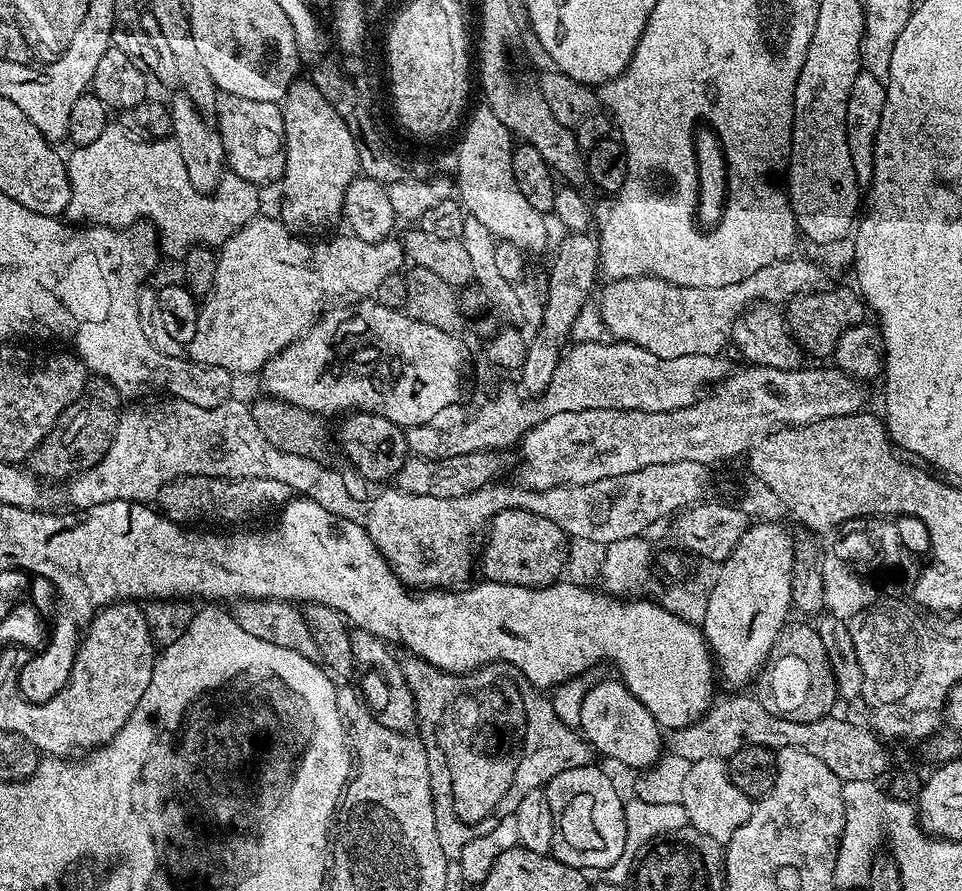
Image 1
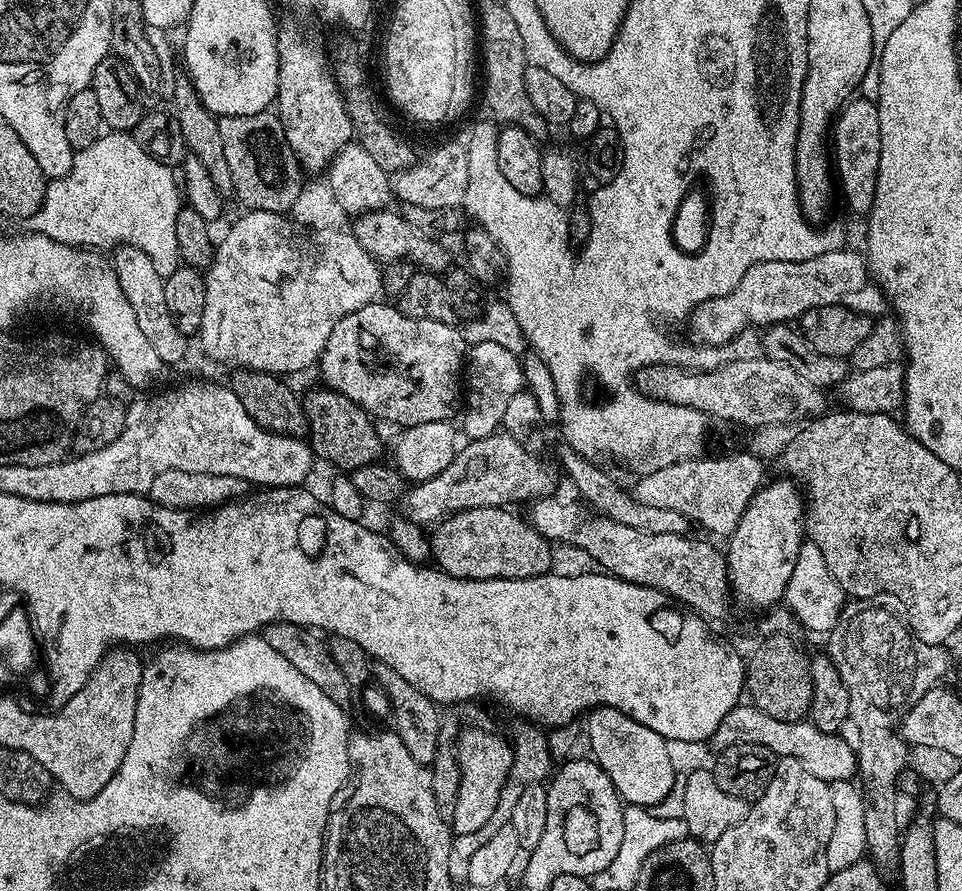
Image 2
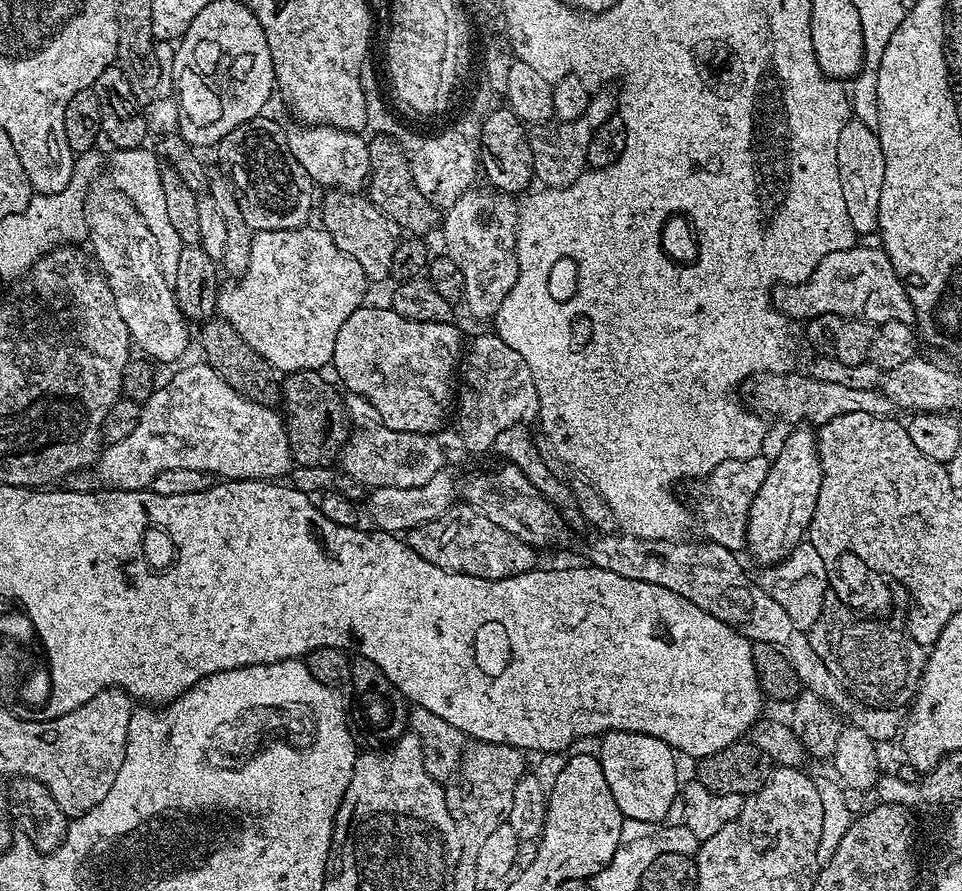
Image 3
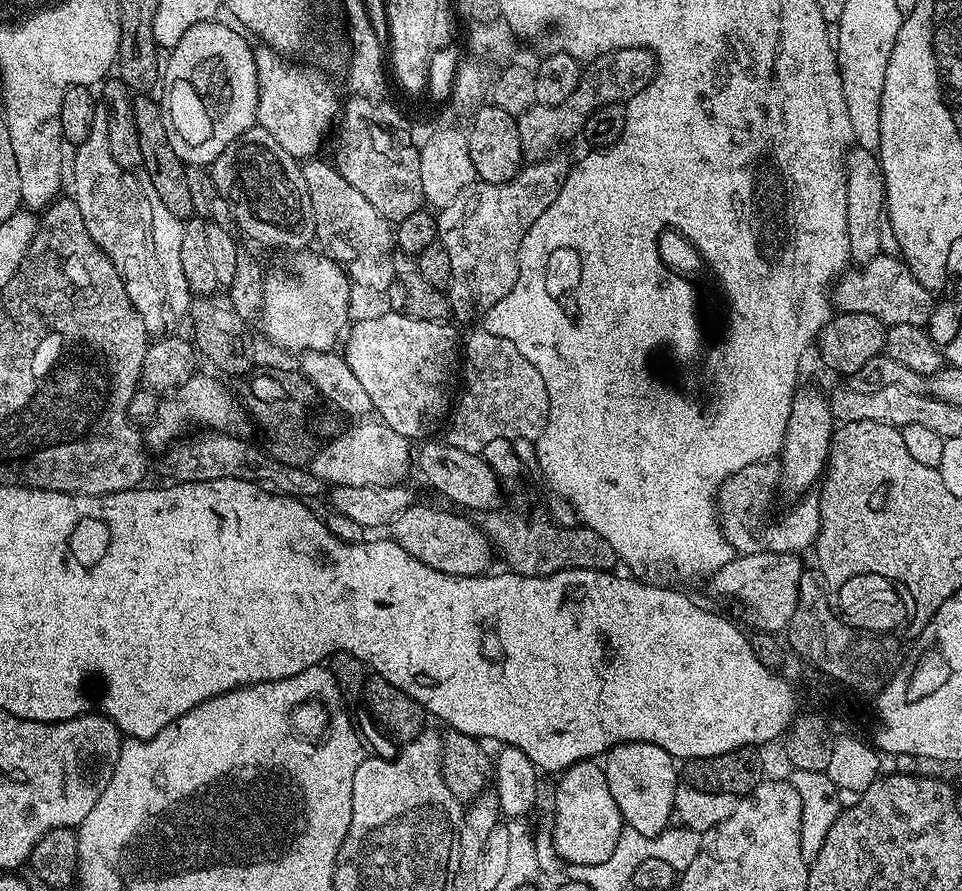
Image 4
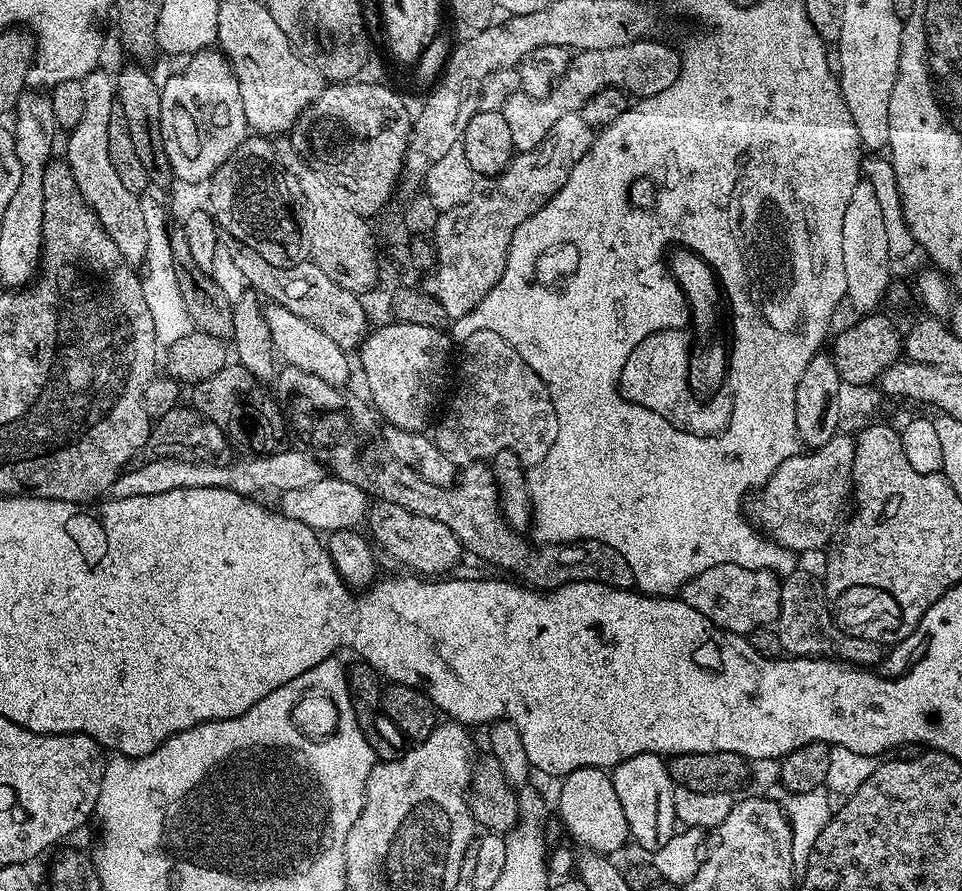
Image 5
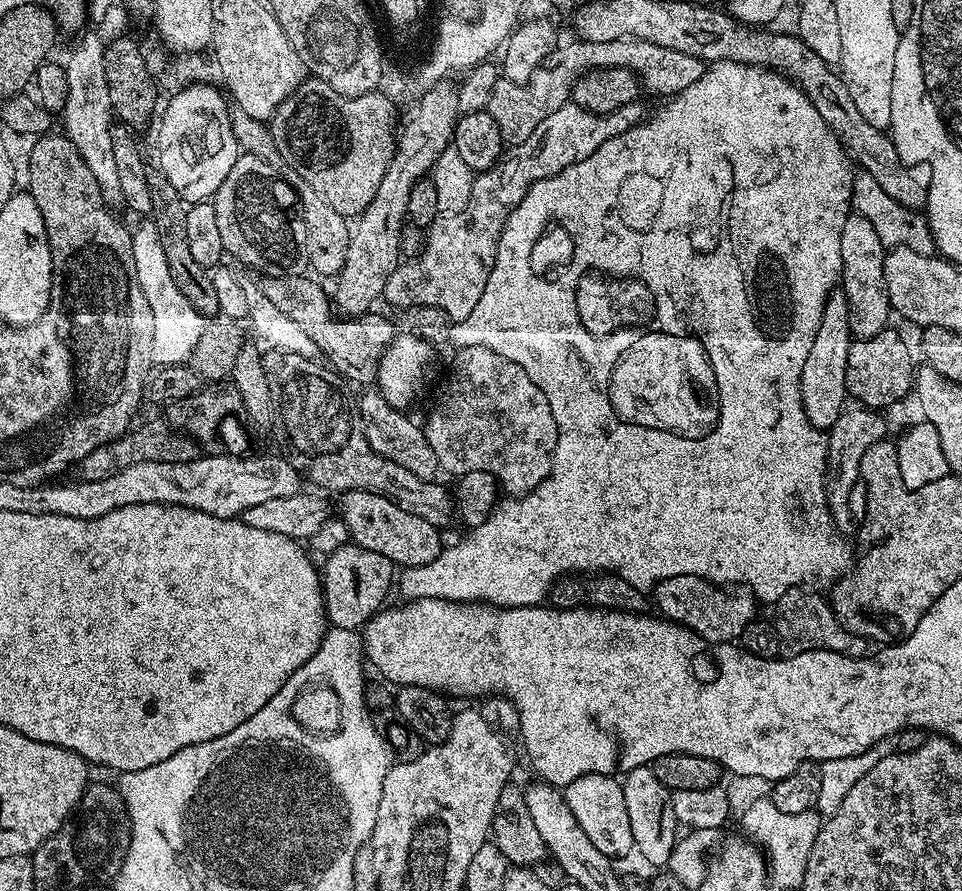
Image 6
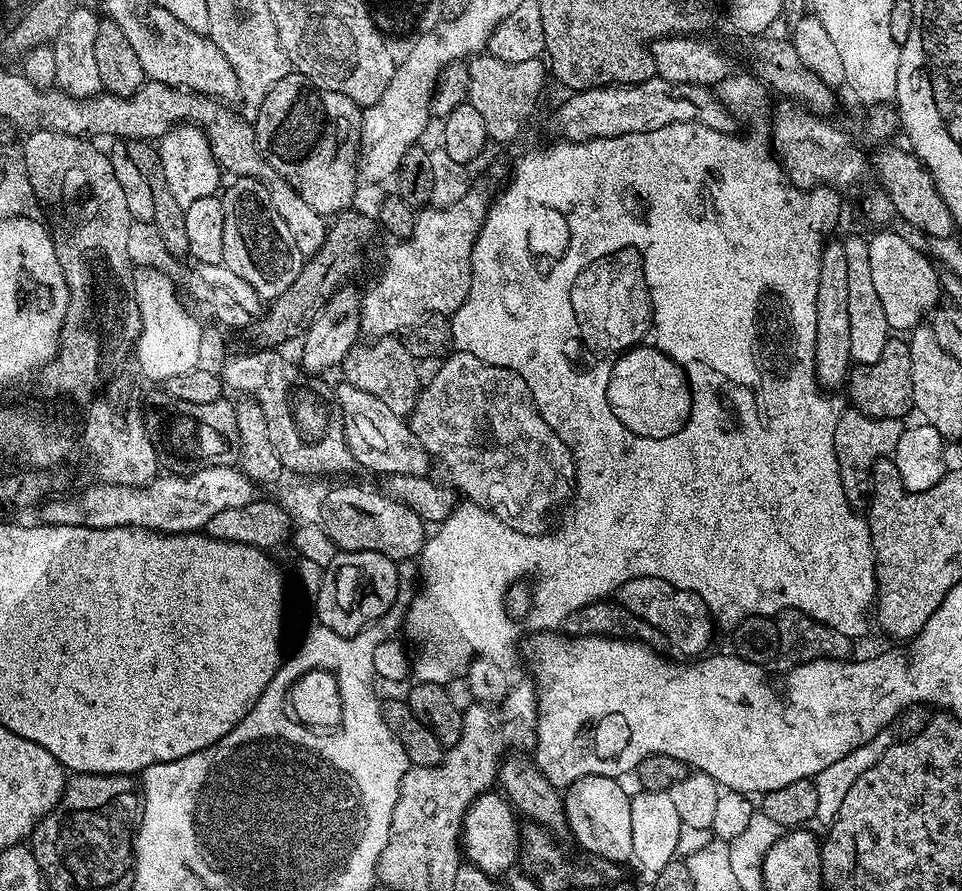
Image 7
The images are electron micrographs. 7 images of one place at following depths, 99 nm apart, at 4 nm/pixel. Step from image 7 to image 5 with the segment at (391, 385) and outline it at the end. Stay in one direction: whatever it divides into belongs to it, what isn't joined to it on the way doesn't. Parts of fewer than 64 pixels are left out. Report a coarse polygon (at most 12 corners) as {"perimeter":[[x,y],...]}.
{"perimeter":[[227,239],[249,289],[347,352],[370,321],[357,293],[311,260],[278,267]]}

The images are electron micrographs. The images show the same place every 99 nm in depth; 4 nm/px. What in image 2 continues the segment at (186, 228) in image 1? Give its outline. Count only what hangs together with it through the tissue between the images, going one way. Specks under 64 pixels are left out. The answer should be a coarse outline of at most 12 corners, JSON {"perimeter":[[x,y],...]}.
{"perimeter":[[105,131],[47,185],[31,231],[182,264],[173,169]]}

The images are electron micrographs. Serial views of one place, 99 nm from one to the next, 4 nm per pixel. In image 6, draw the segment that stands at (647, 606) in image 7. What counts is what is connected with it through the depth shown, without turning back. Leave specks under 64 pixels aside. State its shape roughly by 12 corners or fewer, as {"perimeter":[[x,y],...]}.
{"perimeter":[[682,574],[655,585],[654,608],[709,645],[739,641],[758,601]]}

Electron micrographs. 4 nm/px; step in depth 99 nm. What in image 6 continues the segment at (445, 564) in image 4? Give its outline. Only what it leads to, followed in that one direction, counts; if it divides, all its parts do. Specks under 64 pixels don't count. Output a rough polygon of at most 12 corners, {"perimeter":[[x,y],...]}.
{"perimeter":[[347,492],[351,543],[401,569],[426,566],[442,532],[390,498]]}

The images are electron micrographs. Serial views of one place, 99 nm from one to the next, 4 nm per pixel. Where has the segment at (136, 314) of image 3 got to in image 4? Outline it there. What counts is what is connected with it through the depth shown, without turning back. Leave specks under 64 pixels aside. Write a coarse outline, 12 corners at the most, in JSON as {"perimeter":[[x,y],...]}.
{"perimeter":[[108,112],[70,156],[71,199],[149,334],[170,319],[148,192]]}

